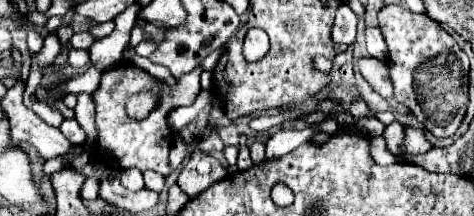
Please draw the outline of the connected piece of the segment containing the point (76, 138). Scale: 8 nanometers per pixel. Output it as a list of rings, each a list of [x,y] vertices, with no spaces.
[[[64,119],[64,123],[60,125],[62,135],[72,143],[72,145],[80,145],[86,141],[86,133],[84,129],[78,125],[76,119]]]

